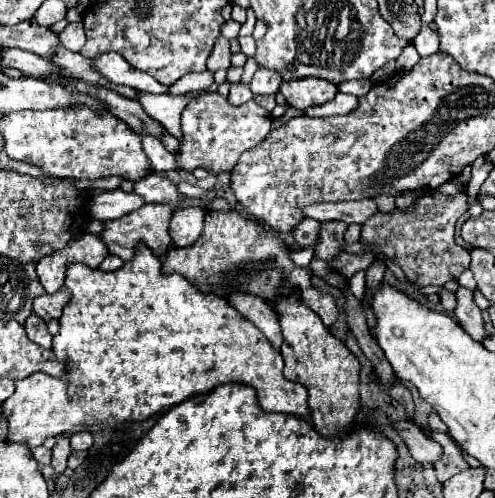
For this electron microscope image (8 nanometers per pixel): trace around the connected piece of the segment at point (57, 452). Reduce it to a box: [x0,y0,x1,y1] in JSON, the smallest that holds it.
[51,436,71,472]

